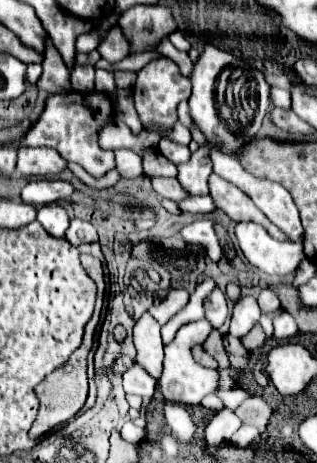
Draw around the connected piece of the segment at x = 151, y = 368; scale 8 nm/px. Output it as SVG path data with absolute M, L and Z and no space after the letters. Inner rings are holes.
M144 313L134 325L134 345L136 345L136 363L146 369L146 373L158 379L162 373L162 339L160 339L160 325L150 315Z

